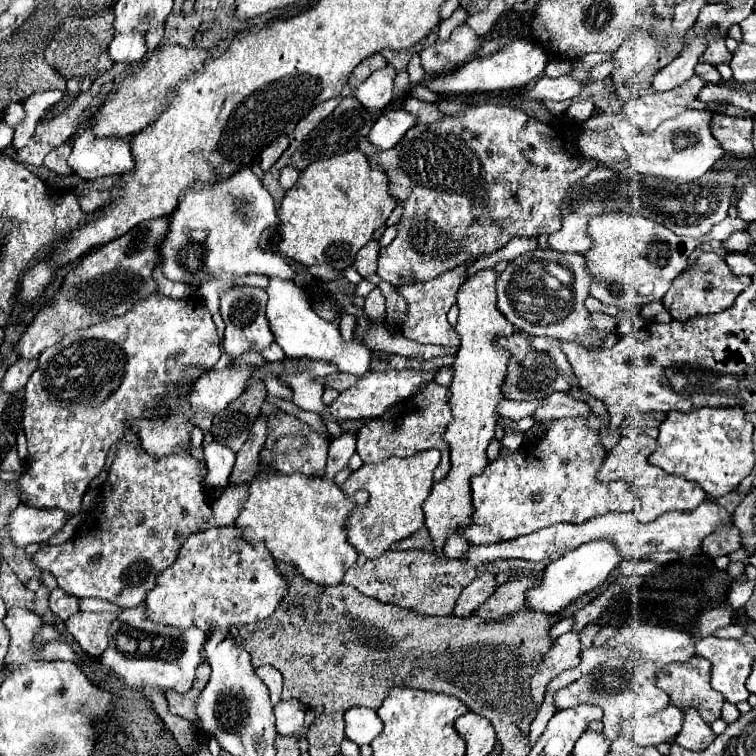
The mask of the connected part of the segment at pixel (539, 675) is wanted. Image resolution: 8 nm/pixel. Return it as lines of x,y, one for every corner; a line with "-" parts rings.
564,633
562,637
558,637
552,645
552,649
544,655
544,659
540,661
536,675
532,677
530,683
530,693
532,693
532,711
528,715
528,719
520,721
520,731
524,731
524,735
528,735
532,721
536,719
536,713
544,701
544,691
546,685
560,675
566,669
572,669
580,663
580,637
578,633

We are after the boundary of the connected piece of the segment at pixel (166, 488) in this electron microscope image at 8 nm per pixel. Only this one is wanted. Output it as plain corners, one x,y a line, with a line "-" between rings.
120,441
116,459
110,467
112,483
102,489
96,505
88,511
88,519
76,529
74,537
62,545
42,545
32,561
40,571
56,577
58,587
74,597
96,597
118,605
120,609
138,607
146,593
156,585
158,575
168,569
186,537
210,517
210,507
204,501
202,477
204,461
192,457
188,451
176,451
164,457
148,455
134,441

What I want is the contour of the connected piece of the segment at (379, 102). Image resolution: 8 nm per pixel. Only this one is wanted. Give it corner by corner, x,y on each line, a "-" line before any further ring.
386,65
382,69
376,69
364,83
360,83
354,89
354,97
368,109
384,109
394,95
394,77
396,69

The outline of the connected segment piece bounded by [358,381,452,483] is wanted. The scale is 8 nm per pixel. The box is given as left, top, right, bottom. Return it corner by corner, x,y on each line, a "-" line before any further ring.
432,381
432,383
428,383
428,387
424,387
424,391
416,393
416,397
408,399
406,407
410,407
410,413
398,425
380,421
380,419
374,419
368,425
364,425
358,433
358,453
364,463
378,463
388,457
404,457
404,455
414,455
414,453
426,451
426,449
438,449
442,453
442,461
434,471
434,481
438,483
450,471
448,443
442,439
448,423
452,421
446,387

